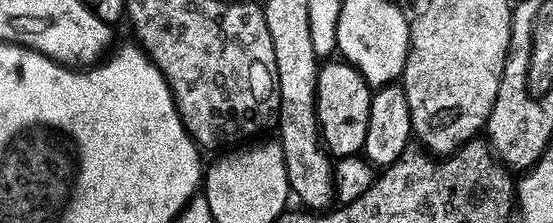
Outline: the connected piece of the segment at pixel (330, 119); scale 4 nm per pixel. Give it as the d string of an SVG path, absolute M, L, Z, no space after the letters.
M326 63L320 69L315 85L315 115L319 121L319 132L330 157L356 156L365 151L375 92L352 64L333 63Z

